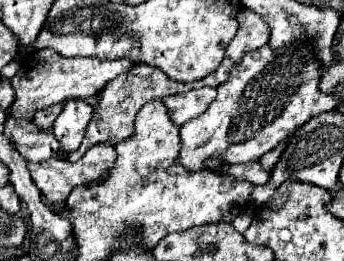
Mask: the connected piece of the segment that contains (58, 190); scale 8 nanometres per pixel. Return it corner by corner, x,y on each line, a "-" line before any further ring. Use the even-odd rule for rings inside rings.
95,145
77,163
69,163
69,161
51,157
43,163
27,163
27,165
29,165
29,171
31,171
33,183
37,185
41,195
47,199
47,203
51,203
51,205
59,203
61,205
61,203
65,203
71,189
85,185
85,183
103,183
103,179
111,171
113,163
115,163
115,155
111,153
111,145

